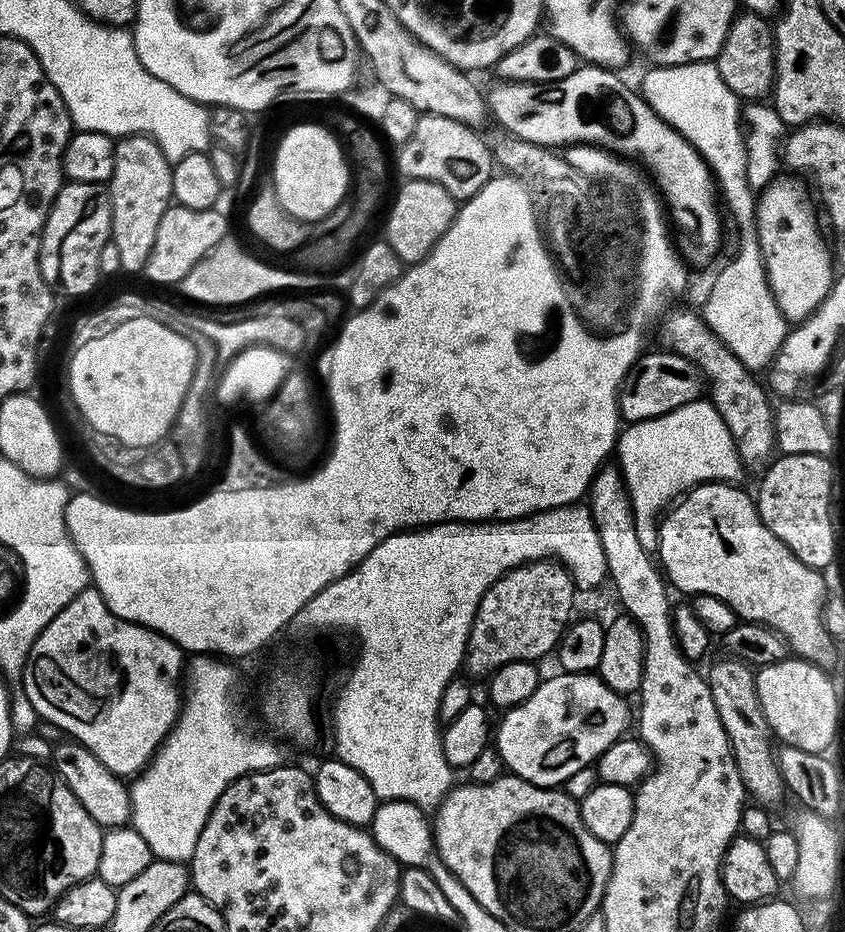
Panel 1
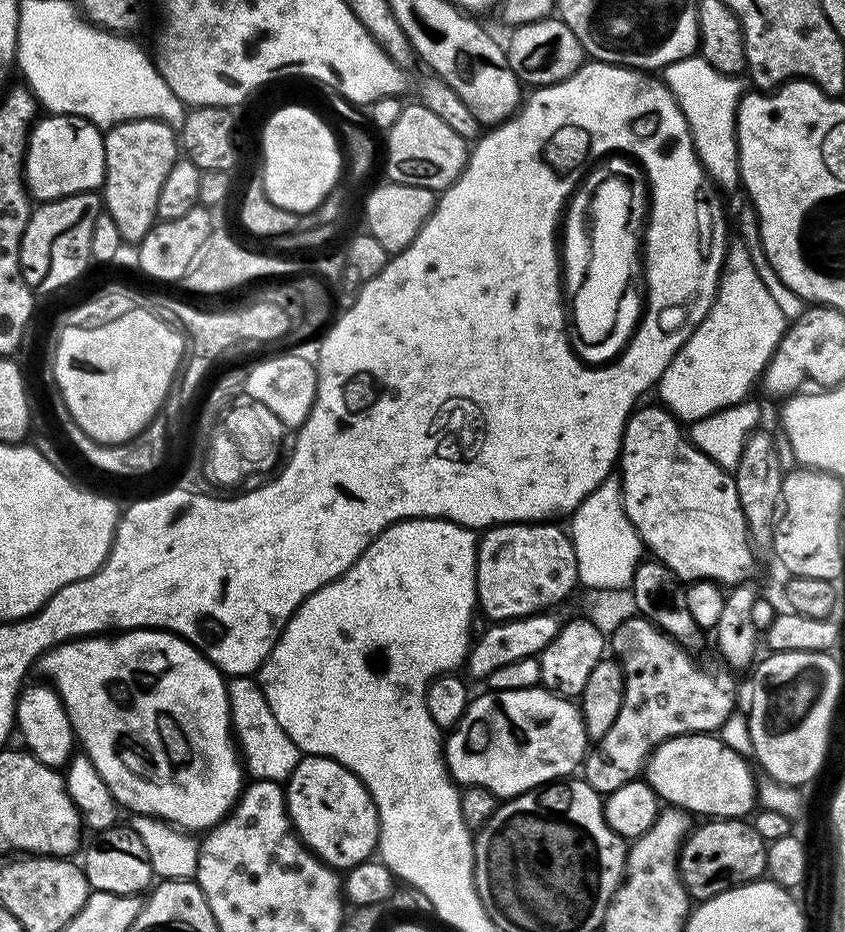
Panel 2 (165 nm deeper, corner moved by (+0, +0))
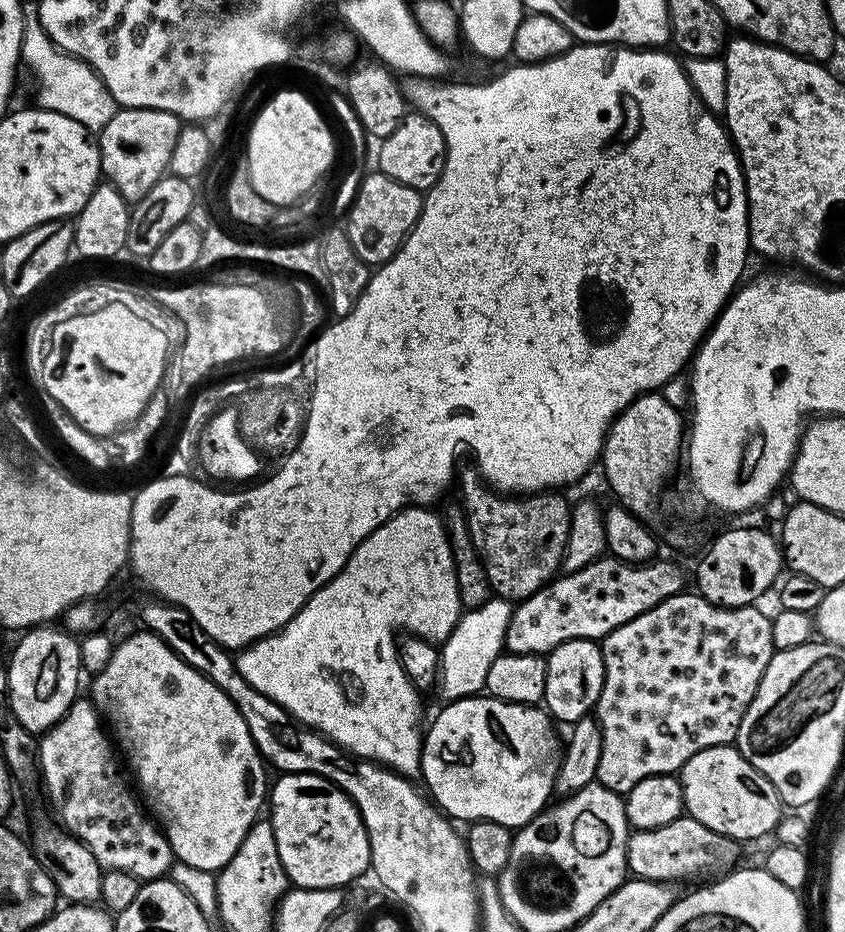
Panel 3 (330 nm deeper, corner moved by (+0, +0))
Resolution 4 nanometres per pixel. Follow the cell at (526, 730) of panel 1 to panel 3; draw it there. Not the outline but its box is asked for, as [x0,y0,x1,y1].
[420,694,562,830]

